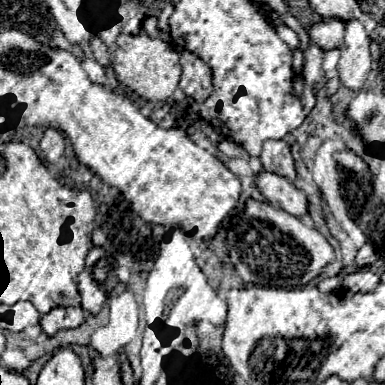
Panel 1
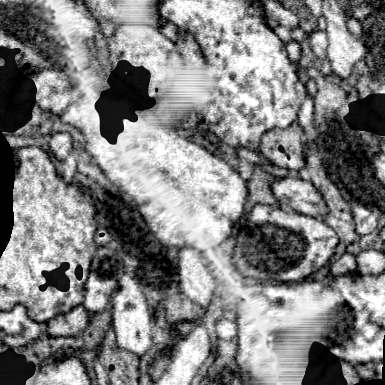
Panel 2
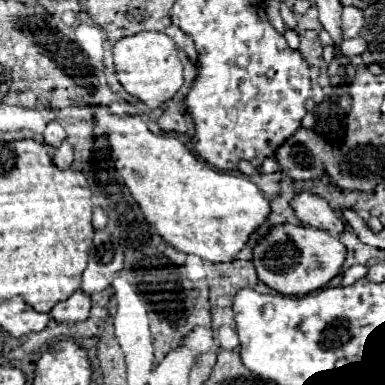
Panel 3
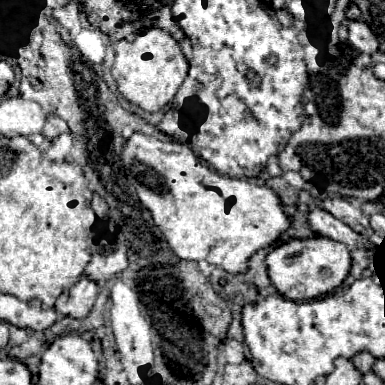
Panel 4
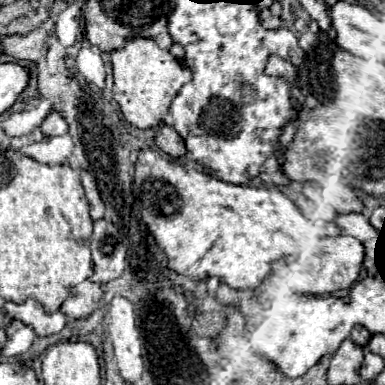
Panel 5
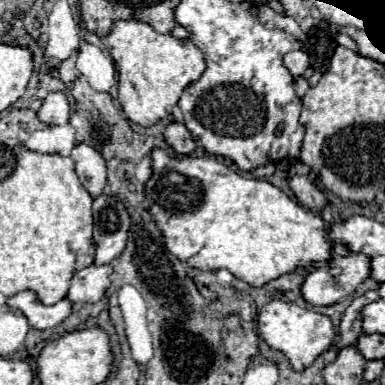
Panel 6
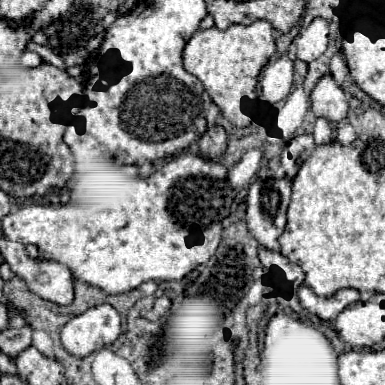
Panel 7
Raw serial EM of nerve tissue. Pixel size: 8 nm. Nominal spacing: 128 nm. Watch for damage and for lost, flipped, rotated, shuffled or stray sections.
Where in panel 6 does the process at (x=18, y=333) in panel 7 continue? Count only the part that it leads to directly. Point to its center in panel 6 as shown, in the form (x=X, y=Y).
(x=376, y=346)

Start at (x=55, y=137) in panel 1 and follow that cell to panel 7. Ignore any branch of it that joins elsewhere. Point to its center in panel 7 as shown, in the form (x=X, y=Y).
(x=328, y=101)

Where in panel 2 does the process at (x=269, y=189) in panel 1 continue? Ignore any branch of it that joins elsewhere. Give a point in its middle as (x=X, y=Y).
(x=296, y=194)

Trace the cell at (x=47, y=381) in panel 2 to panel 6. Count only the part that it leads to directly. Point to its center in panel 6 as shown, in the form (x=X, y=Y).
(x=72, y=363)

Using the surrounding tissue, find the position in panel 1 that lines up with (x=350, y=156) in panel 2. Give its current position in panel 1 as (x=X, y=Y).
(x=347, y=170)

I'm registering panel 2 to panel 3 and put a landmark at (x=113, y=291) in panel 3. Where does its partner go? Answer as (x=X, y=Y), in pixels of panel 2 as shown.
(x=116, y=298)

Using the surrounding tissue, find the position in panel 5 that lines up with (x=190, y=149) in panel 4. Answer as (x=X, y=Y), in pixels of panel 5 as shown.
(x=185, y=160)

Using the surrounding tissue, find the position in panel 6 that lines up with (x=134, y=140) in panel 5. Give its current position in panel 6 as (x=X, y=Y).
(x=138, y=132)

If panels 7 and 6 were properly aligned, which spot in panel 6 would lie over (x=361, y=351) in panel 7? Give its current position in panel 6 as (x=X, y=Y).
(x=12, y=355)

